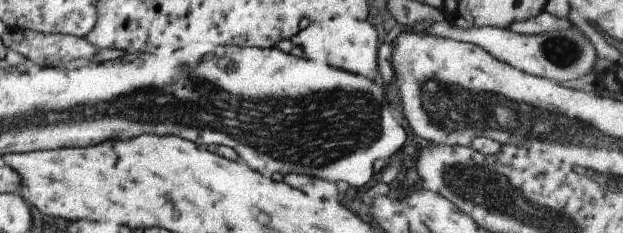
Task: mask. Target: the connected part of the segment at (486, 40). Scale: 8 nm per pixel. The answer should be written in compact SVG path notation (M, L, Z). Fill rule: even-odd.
M443 21L443 37L479 45L481 49L491 53L495 59L505 61L527 74L546 78L557 84L564 81L575 81L593 72L595 60L599 58L593 43L577 29L565 30L560 27L557 31L549 31L543 35L522 35L509 31L507 27L495 29L495 25L491 25L491 27L481 27L481 29L479 27L461 29L461 27L453 27L447 21Z

